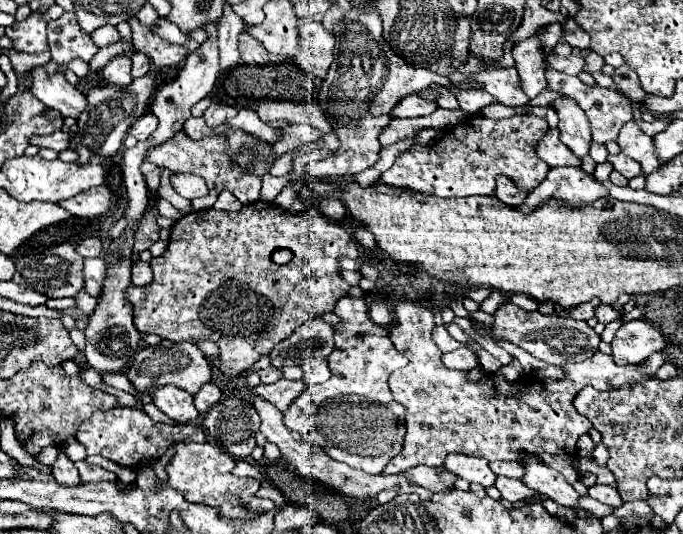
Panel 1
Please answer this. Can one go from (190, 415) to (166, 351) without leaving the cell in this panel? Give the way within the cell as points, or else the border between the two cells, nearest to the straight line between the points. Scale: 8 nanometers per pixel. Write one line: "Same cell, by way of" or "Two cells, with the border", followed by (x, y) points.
Two cells, with the border (148, 393), (154, 387), (158, 387), (158, 385), (177, 385), (177, 388), (183, 389), (185, 390), (185, 392), (189, 392), (189, 394), (194, 395)

